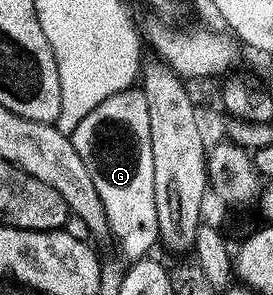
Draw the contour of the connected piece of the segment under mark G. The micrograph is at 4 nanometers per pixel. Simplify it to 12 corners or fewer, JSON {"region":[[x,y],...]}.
{"region":[[141,87],[72,133],[109,235],[129,258],[159,243]]}

